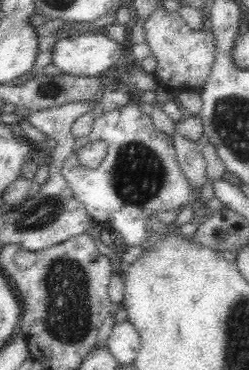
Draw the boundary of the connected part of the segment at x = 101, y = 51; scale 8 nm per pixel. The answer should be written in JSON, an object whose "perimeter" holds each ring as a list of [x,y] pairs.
{"perimeter":[[[102,32],[74,33],[53,44],[51,62],[62,73],[92,77],[121,65],[125,53],[125,44],[117,43]]]}

